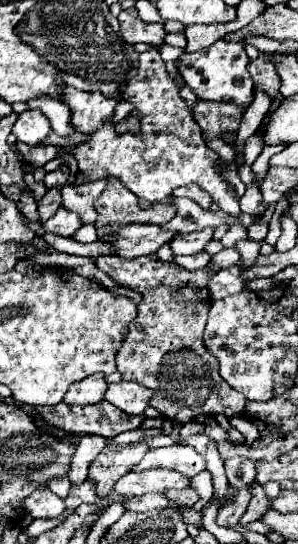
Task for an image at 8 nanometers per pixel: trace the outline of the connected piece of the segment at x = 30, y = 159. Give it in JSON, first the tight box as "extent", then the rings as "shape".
{"extent":[16,143,56,169],"shape":[[[16,143],[16,151],[22,155],[22,161],[34,169],[44,167],[46,161],[56,157],[56,145],[44,145],[44,147],[30,147],[26,143]]]}

